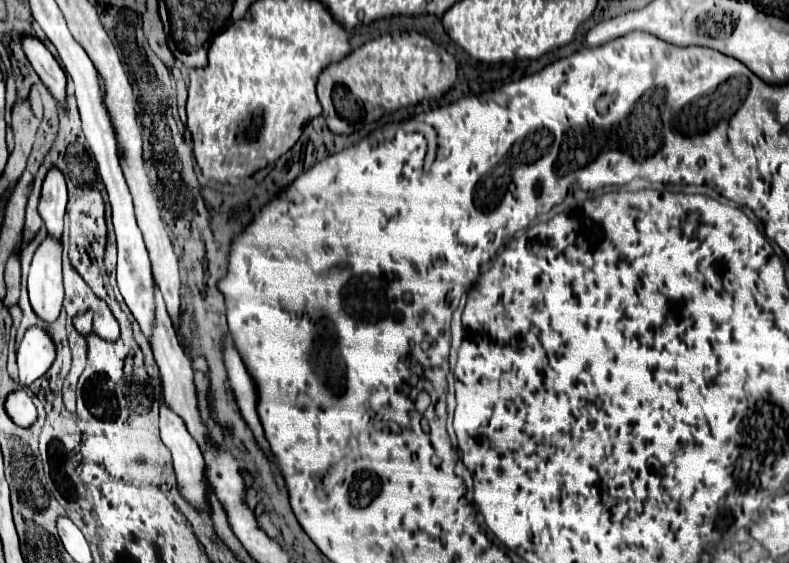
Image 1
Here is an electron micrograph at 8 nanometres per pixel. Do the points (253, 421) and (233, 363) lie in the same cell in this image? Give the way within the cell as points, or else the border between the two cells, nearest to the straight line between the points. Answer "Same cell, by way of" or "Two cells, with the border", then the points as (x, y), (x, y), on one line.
Same cell, by way of (247, 392)

